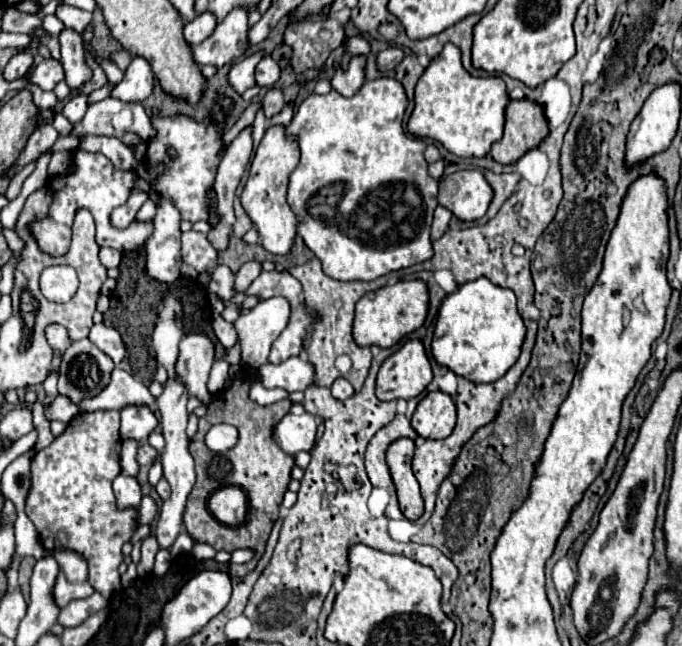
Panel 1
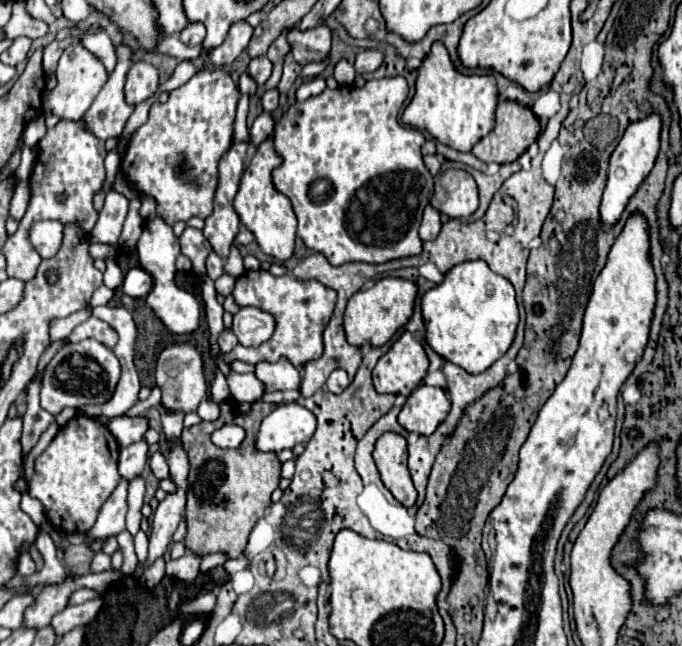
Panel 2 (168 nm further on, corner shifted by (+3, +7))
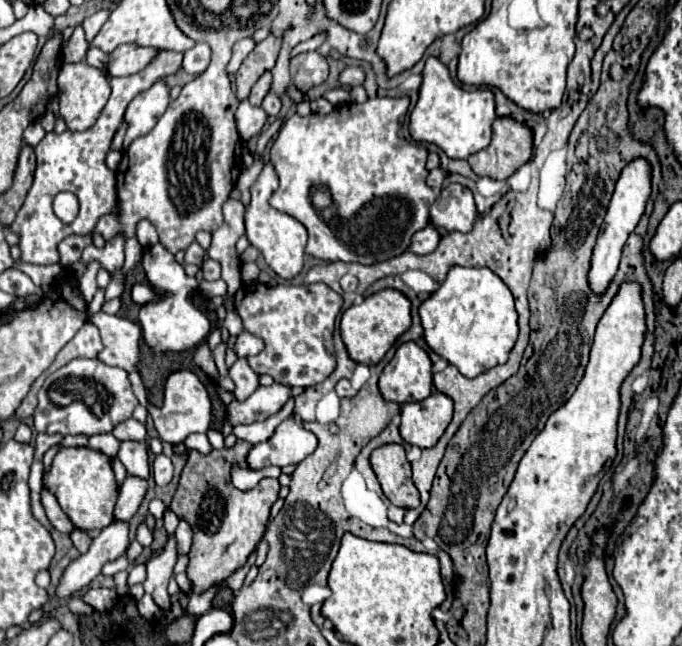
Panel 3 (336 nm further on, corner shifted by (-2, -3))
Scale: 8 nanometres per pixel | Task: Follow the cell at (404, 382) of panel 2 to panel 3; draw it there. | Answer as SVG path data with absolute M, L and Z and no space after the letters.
M415 342L401 344L379 376L383 398L397 404L421 402L431 394L431 388L433 372L429 354Z

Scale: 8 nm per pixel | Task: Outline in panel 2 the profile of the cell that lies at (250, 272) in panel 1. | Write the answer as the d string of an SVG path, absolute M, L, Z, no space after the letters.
M222 274L218 280L216 280L216 292L222 294L222 296L228 296L232 292L232 286L234 286L236 278L228 276L228 274Z

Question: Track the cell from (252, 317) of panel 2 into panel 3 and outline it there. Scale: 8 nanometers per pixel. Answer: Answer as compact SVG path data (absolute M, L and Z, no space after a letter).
M241 332L237 336L237 342L235 342L235 352L239 358L249 358L249 356L255 356L263 350L263 340L251 332Z

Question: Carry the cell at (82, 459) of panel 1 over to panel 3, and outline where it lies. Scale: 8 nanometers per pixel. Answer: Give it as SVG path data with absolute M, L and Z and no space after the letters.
M61 448L53 458L51 470L45 474L47 488L55 494L61 510L69 516L75 528L103 530L113 522L113 508L119 496L119 484L115 480L111 458L93 448Z

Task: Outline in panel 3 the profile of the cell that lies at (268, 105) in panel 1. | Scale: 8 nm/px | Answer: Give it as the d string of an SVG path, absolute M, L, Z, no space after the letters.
M267 94L265 100L263 100L263 104L261 104L261 108L263 108L269 116L277 118L277 114L279 114L279 110L281 110L281 100L279 100L279 96Z

